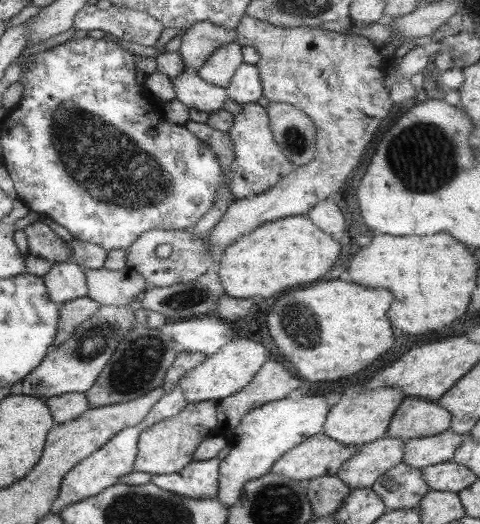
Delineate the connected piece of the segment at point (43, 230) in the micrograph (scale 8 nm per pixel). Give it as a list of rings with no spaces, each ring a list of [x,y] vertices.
[[[35,221],[23,229],[27,239],[27,252],[50,262],[64,262],[70,259],[68,244],[58,238],[43,223]]]

